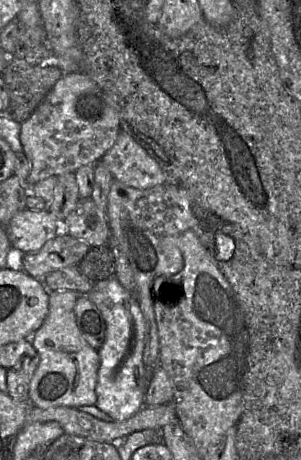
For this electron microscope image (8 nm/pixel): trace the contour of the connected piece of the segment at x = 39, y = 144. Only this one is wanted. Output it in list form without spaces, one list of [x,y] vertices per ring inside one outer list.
[[[82,72],[64,73],[31,116],[21,123],[20,143],[30,162],[26,186],[97,163],[115,144],[119,132],[116,105],[100,86]]]

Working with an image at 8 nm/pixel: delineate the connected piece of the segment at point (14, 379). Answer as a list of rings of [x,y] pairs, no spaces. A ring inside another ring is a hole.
[[[33,349],[32,354],[22,358],[21,362],[7,370],[8,395],[17,402],[28,401],[32,377],[39,365],[40,356]]]

